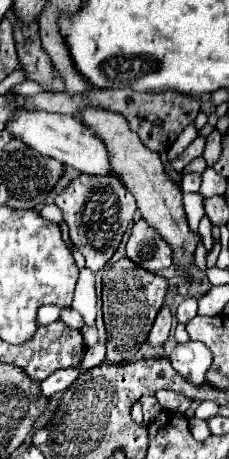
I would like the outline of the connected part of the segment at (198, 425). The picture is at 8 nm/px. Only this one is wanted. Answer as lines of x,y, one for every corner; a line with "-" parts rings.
194,418
190,422
190,428
192,428
192,434
196,436
196,440
206,440
210,436
210,430
208,430
208,424
204,420
198,420

